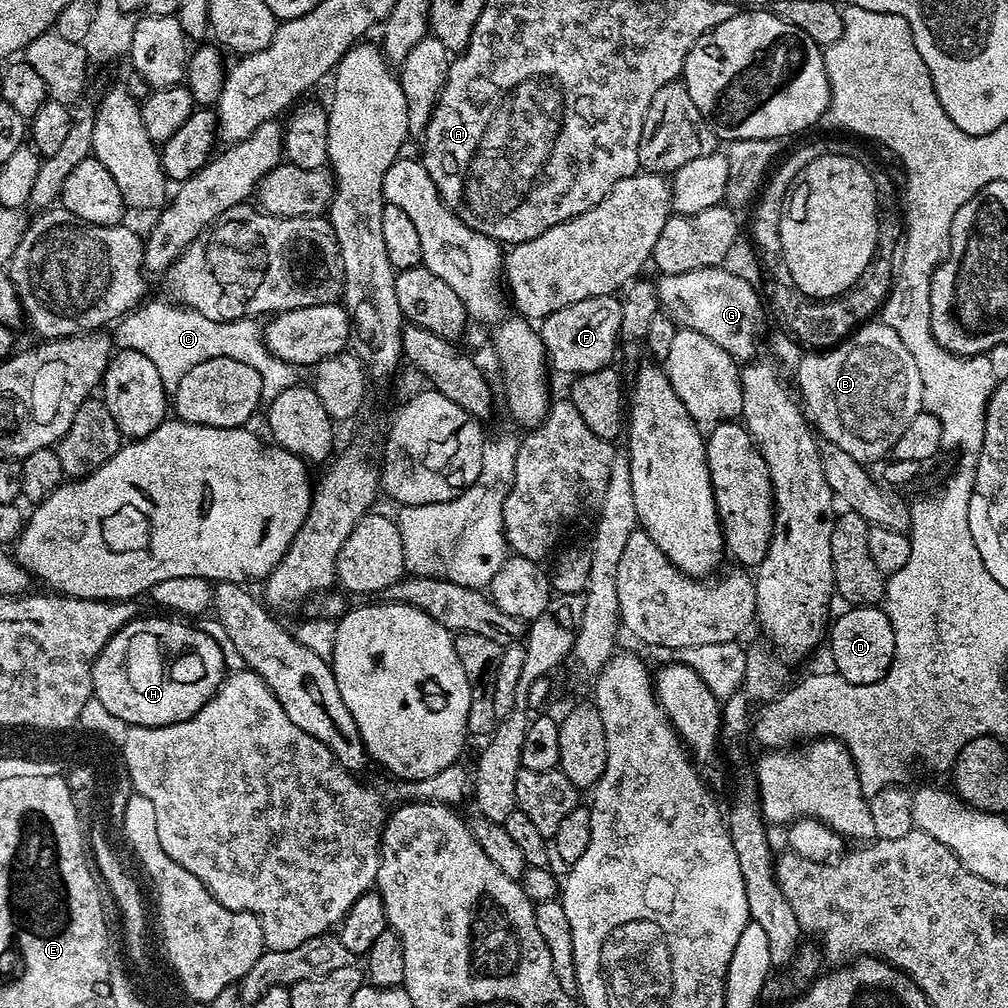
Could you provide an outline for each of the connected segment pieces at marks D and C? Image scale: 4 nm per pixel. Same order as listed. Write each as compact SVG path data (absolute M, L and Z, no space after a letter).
M852 606L844 612L840 617L833 619L830 624L830 640L832 636L832 660L835 671L842 677L846 678L846 682L854 682L855 684L873 684L886 675L888 667L892 665L894 658L894 630L892 623L883 607L880 606Z
M156 300L153 304L149 302L141 303L132 309L127 316L120 317L115 325L114 344L117 349L129 348L130 350L138 350L138 354L146 354L146 358L150 358L150 362L154 362L154 366L158 366L158 374L162 374L162 386L169 394L175 394L178 390L178 382L182 382L182 374L186 374L186 370L190 370L194 366L198 366L198 362L206 362L210 358L238 358L238 362L246 362L246 366L254 366L254 370L258 370L258 374L262 378L262 394L264 400L271 402L278 394L282 394L282 390L286 390L291 384L297 383L298 372L297 365L287 364L282 358L278 358L268 348L267 343L256 333L256 328L251 319L234 320L230 324L219 324L210 318L206 318L202 314L195 312L193 308L185 308L175 302L167 302Z

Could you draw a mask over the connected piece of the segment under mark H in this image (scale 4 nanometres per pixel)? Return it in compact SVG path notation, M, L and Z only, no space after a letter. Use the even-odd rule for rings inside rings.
M152 616L149 620L131 620L122 630L118 630L118 634L114 634L114 638L110 638L110 642L106 642L92 667L94 696L101 700L110 714L128 726L153 728L196 716L224 682L224 652L219 642L210 633L191 628L188 625L191 623L176 618L168 619L172 620L163 620L160 616Z

